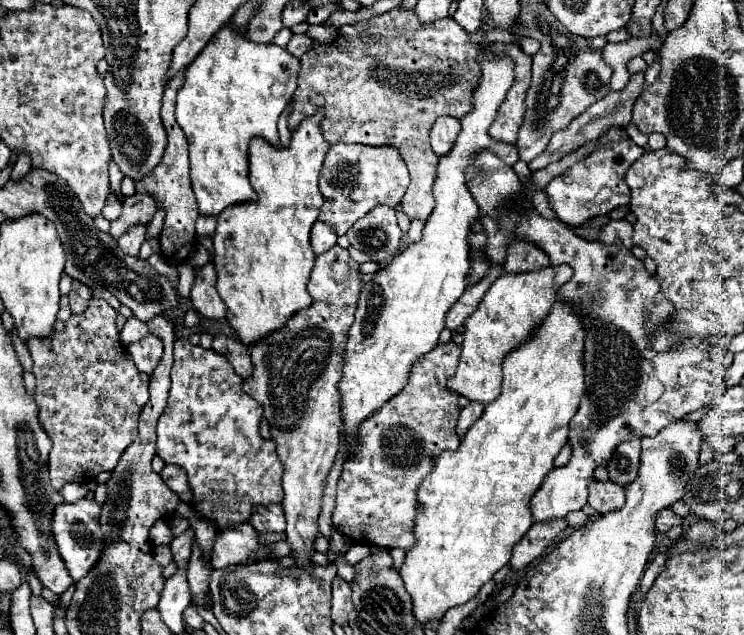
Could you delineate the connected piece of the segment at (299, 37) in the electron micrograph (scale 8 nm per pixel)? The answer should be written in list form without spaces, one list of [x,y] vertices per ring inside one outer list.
[[[296,34],[296,36],[292,36],[292,40],[288,42],[286,50],[288,50],[292,56],[300,58],[310,46],[312,46],[312,38],[308,38],[306,34]]]

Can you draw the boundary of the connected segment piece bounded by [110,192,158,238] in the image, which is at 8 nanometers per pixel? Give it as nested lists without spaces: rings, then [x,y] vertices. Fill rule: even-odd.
[[[136,192],[134,196],[126,198],[120,218],[110,224],[110,236],[120,238],[132,224],[148,224],[154,216],[152,202],[154,202],[154,212],[156,212],[158,204],[156,200],[152,200],[148,192]]]

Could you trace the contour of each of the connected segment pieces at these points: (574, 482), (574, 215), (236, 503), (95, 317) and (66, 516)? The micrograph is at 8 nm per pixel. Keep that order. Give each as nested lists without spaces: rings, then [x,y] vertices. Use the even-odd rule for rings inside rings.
[[[524,200],[518,204],[518,208],[522,208],[522,220],[520,220],[514,228],[514,238],[518,238],[518,240],[528,240],[530,244],[534,244],[534,246],[538,246],[540,250],[544,250],[544,252],[548,254],[552,266],[568,264],[568,266],[574,270],[574,280],[570,280],[570,282],[562,288],[560,298],[562,298],[564,302],[572,304],[572,306],[578,310],[580,320],[582,320],[582,324],[584,324],[584,332],[586,332],[586,338],[584,338],[584,384],[586,384],[586,390],[584,390],[584,396],[582,396],[582,400],[580,400],[578,412],[576,412],[574,418],[570,420],[570,432],[568,432],[568,444],[572,446],[572,458],[568,460],[566,466],[550,470],[548,476],[544,478],[540,490],[538,490],[538,492],[534,494],[534,498],[532,498],[532,516],[534,516],[534,522],[544,522],[544,520],[552,520],[552,518],[564,518],[568,512],[574,512],[574,510],[582,510],[582,506],[586,504],[586,498],[588,498],[588,484],[594,480],[594,470],[596,470],[598,466],[606,466],[606,464],[610,462],[614,450],[616,450],[622,442],[628,442],[632,436],[640,436],[640,438],[644,438],[644,436],[656,436],[656,434],[658,434],[662,428],[666,428],[668,424],[682,420],[682,418],[684,418],[686,414],[690,414],[690,412],[696,412],[696,410],[702,410],[702,408],[710,406],[716,398],[720,398],[720,396],[724,394],[726,384],[724,384],[724,368],[718,366],[718,364],[710,358],[710,354],[708,354],[710,344],[708,344],[708,340],[704,340],[704,338],[698,338],[698,336],[682,336],[680,342],[678,342],[678,346],[676,346],[676,348],[674,348],[674,346],[668,348],[668,352],[654,352],[654,350],[652,350],[652,336],[654,336],[660,328],[664,328],[664,326],[668,324],[668,318],[674,314],[674,306],[670,304],[670,300],[666,300],[666,298],[660,296],[660,284],[656,282],[654,274],[648,274],[646,268],[644,268],[644,262],[638,260],[628,248],[624,248],[624,244],[620,244],[620,242],[618,242],[618,244],[588,242],[588,240],[576,236],[576,234],[574,234],[568,226],[564,226],[560,220],[556,220],[556,218],[554,218],[554,220],[548,220],[548,218],[540,216],[540,214],[532,208],[532,204],[528,204],[528,202],[524,202]]]
[[[610,128],[610,130],[612,136],[610,132],[600,136],[600,140],[608,140],[604,146],[600,146],[600,150],[594,150],[590,156],[586,156],[582,162],[570,168],[564,176],[556,176],[546,186],[550,208],[568,226],[582,226],[586,220],[594,216],[602,216],[614,208],[630,204],[630,188],[624,182],[624,176],[630,164],[644,154],[644,148],[634,144],[624,128]]]
[[[187,338],[178,339],[174,343],[174,366],[170,380],[168,406],[156,428],[156,454],[166,464],[176,464],[186,470],[190,488],[194,492],[194,500],[190,502],[192,510],[196,510],[204,520],[214,522],[218,528],[224,528],[226,524],[248,522],[256,506],[280,504],[284,494],[280,484],[282,464],[278,460],[276,444],[274,440],[260,438],[258,422],[262,418],[262,408],[256,400],[242,392],[242,378],[232,372],[228,360],[212,350],[194,346]]]
[[[92,298],[86,312],[78,314],[78,316],[72,316],[68,322],[66,322],[64,331],[54,332],[52,338],[32,338],[28,342],[28,348],[30,348],[30,354],[32,354],[32,360],[34,360],[34,368],[32,368],[32,374],[36,376],[36,392],[34,392],[34,400],[36,404],[40,406],[40,422],[44,426],[44,430],[48,432],[50,440],[52,440],[52,452],[50,452],[50,462],[48,462],[48,468],[50,468],[50,480],[52,480],[52,486],[54,490],[62,490],[64,484],[68,482],[76,482],[76,484],[90,484],[94,480],[94,476],[98,476],[100,472],[108,472],[112,470],[122,452],[134,442],[136,434],[138,434],[138,416],[140,416],[140,410],[142,406],[148,402],[148,384],[150,384],[150,376],[148,374],[142,374],[132,358],[128,356],[128,350],[124,350],[124,346],[120,344],[120,338],[118,338],[118,328],[116,328],[116,310],[102,298]]]
[[[78,500],[74,504],[60,504],[60,508],[56,508],[54,516],[52,516],[52,530],[54,530],[54,540],[56,546],[60,548],[60,556],[70,572],[70,576],[74,578],[74,582],[82,580],[100,560],[102,554],[102,542],[104,536],[100,532],[98,526],[98,518],[100,518],[100,504],[96,504],[94,500]]]

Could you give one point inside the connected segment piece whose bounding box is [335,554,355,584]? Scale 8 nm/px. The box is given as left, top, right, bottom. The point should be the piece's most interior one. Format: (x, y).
(344, 570)

